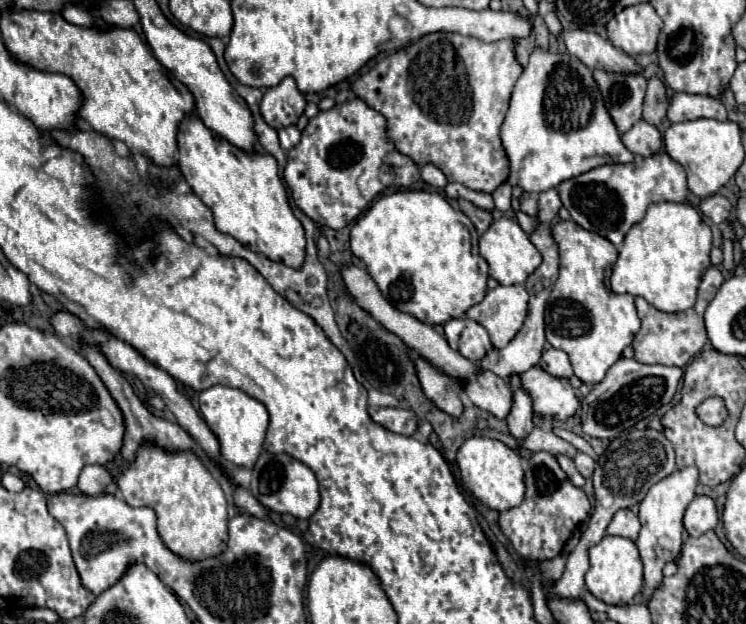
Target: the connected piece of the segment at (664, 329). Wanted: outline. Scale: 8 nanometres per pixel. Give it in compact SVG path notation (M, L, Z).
M709 267L701 279L699 293L697 293L697 303L691 309L685 309L681 313L663 313L649 305L643 297L635 297L635 307L641 319L641 329L633 339L633 359L645 365L669 365L669 367L685 367L689 359L693 359L705 345L707 333L703 325L703 313L705 307L711 303L711 299L717 295L721 283L725 281L723 273L717 267Z

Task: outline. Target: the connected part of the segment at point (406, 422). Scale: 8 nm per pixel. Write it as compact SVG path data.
M393 407L373 409L371 419L377 425L385 427L387 431L401 433L401 435L413 435L417 429L417 417L409 409L393 409Z

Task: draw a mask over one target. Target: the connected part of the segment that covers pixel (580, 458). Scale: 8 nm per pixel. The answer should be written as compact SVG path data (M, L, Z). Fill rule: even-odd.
M577 453L573 461L575 461L575 465L577 465L577 469L579 469L579 473L581 473L583 477L591 477L591 475L593 475L595 461L593 461L589 455L585 455L585 453Z

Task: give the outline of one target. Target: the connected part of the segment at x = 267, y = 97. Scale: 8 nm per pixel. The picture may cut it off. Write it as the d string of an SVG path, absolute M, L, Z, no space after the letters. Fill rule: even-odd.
M285 77L279 85L267 89L259 107L265 123L277 131L295 125L303 109L305 109L305 97L297 89L295 79L291 77Z

